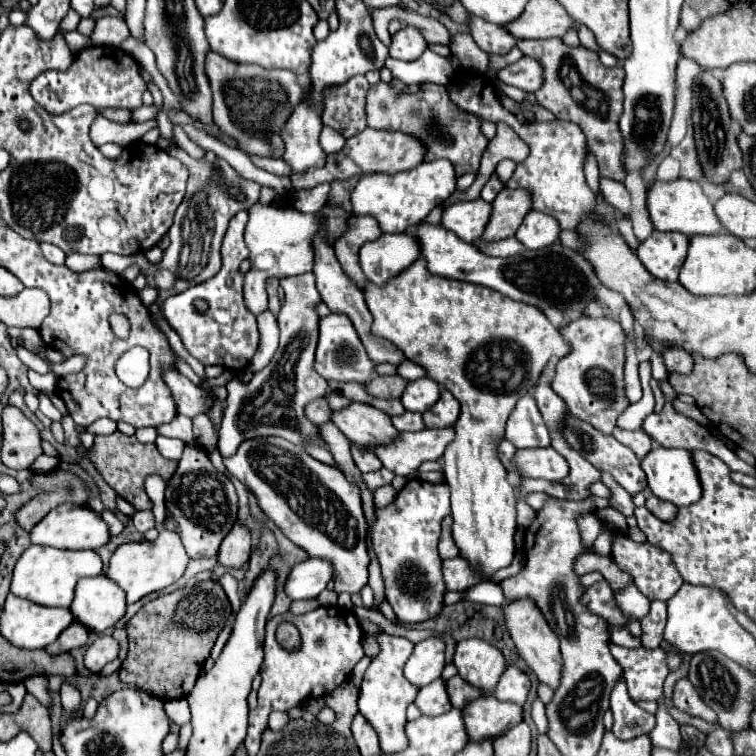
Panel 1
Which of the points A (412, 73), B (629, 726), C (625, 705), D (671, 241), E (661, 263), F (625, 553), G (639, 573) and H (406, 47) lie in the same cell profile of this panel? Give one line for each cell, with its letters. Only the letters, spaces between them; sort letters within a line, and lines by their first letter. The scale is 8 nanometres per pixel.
A
B C
D E
F G
H

